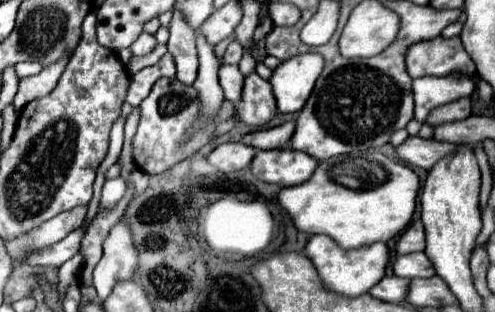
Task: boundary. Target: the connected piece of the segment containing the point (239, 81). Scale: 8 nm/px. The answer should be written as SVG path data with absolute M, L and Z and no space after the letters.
M221 66L219 68L219 84L229 102L239 102L243 90L243 74L237 66Z

